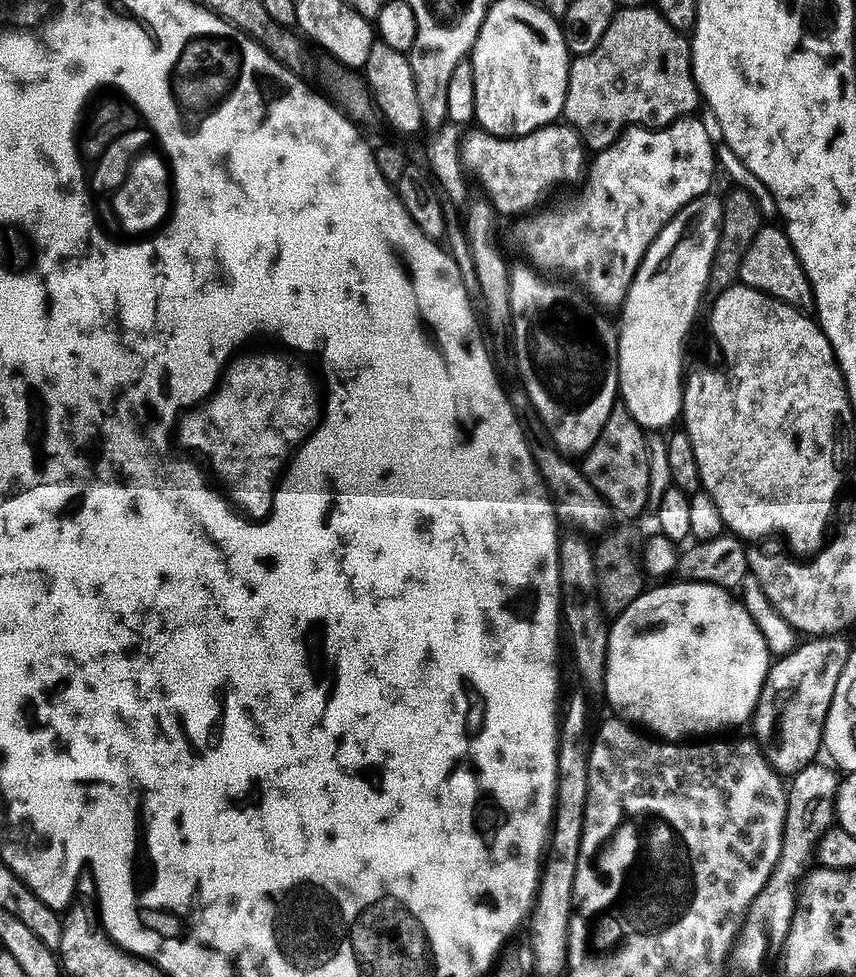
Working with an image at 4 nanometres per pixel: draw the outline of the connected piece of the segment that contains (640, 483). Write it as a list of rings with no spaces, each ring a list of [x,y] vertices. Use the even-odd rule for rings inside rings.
[[[617,406],[604,420],[596,441],[588,448],[584,461],[579,461],[578,467],[584,473],[586,479],[592,484],[594,490],[608,503],[611,511],[618,514],[622,511],[626,516],[636,516],[650,501],[650,478],[652,477],[652,465],[648,456],[648,444],[644,441],[645,429],[629,414],[628,409]]]

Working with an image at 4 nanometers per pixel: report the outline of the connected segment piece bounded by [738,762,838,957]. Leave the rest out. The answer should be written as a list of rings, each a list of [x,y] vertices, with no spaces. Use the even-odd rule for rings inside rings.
[[[813,762],[795,772],[791,780],[786,788],[788,809],[784,815],[780,857],[768,876],[766,886],[762,886],[762,890],[758,890],[758,894],[750,902],[738,929],[739,932],[748,932],[748,928],[760,928],[760,952],[765,957],[769,955],[772,944],[783,945],[788,937],[792,914],[796,909],[798,881],[805,873],[804,866],[808,859],[810,861],[813,859],[815,841],[820,831],[827,829],[834,820],[838,776],[835,776],[828,767],[820,765],[820,762]]]

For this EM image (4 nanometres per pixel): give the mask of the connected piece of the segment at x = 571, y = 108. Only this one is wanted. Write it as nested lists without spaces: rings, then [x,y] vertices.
[[[621,7],[613,16],[610,26],[606,26],[602,42],[598,42],[590,54],[577,56],[571,61],[562,120],[579,134],[585,149],[599,150],[609,148],[629,126],[655,130],[673,124],[675,120],[687,117],[691,113],[688,111],[696,103],[699,105],[701,100],[694,79],[689,37],[674,31],[670,22],[666,22],[655,7]]]

